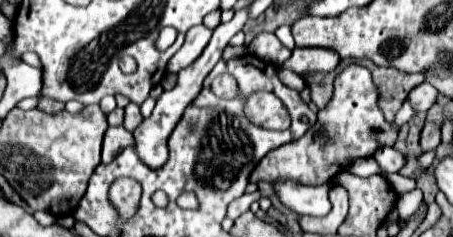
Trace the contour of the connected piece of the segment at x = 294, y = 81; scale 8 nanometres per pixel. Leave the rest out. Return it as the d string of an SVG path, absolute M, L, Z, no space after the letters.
M281 68L281 70L279 70L279 78L281 78L281 82L283 82L285 86L289 86L289 88L293 88L293 90L297 90L297 92L303 92L303 90L305 90L305 82L301 80L301 76L293 74L291 70Z

